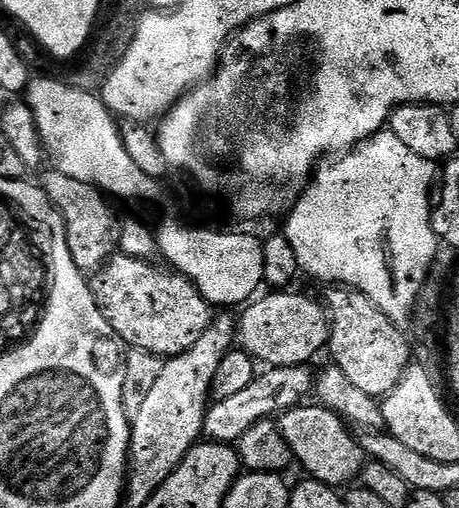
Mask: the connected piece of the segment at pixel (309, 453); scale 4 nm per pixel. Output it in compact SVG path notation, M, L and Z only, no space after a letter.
M302 404L280 415L281 434L291 448L296 465L306 470L308 477L314 482L334 488L348 487L349 481L360 475L367 455L354 431L335 412L320 404Z

